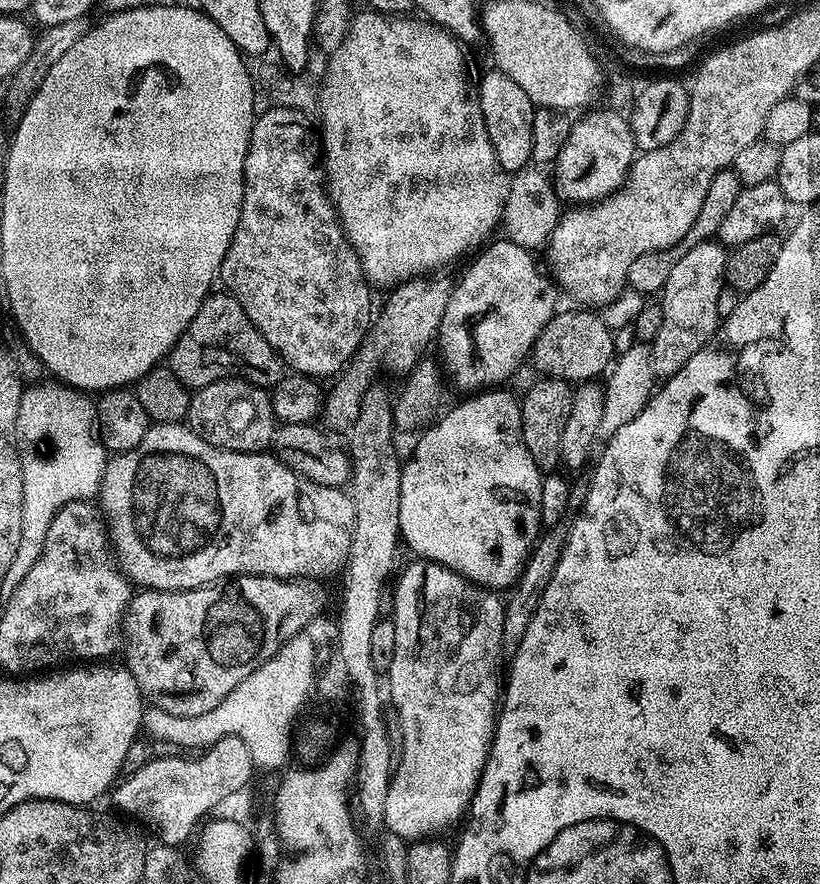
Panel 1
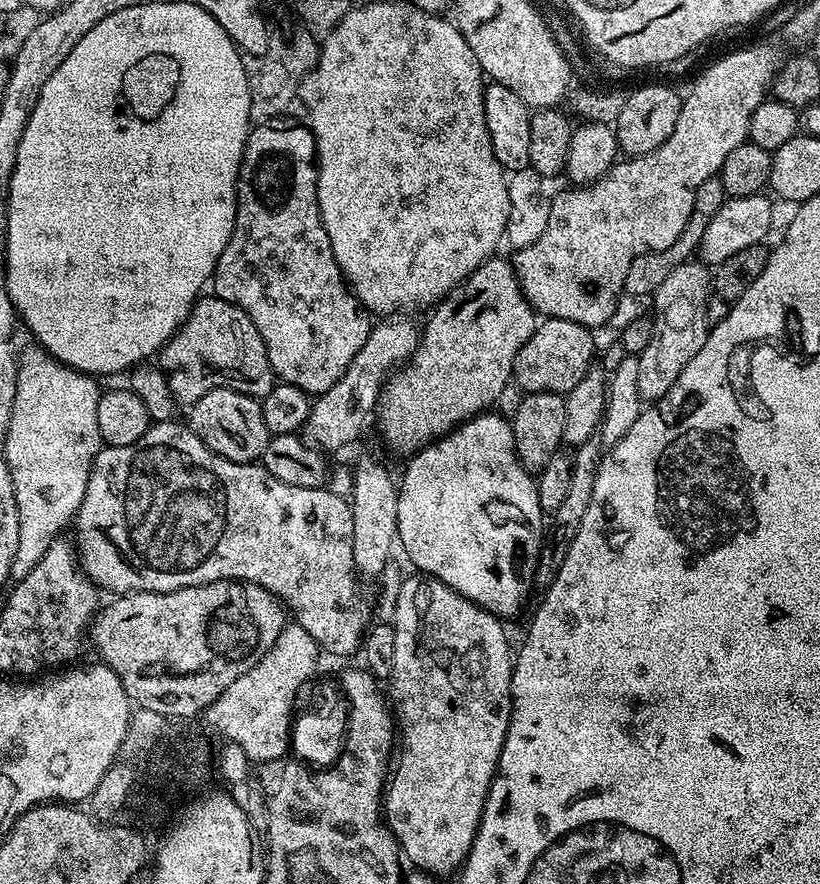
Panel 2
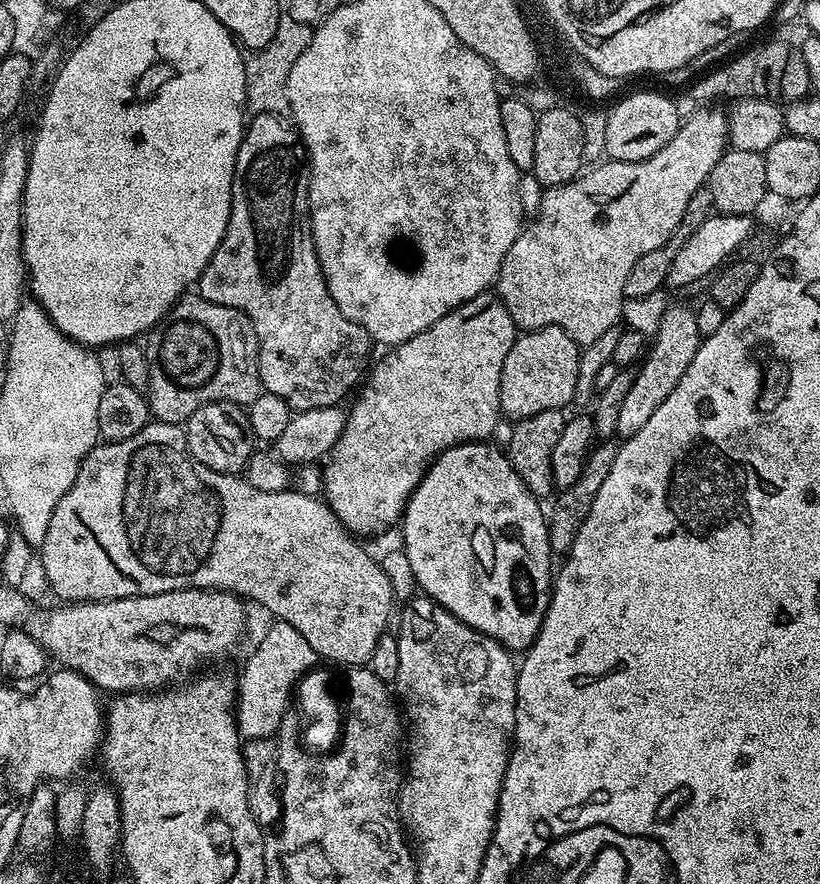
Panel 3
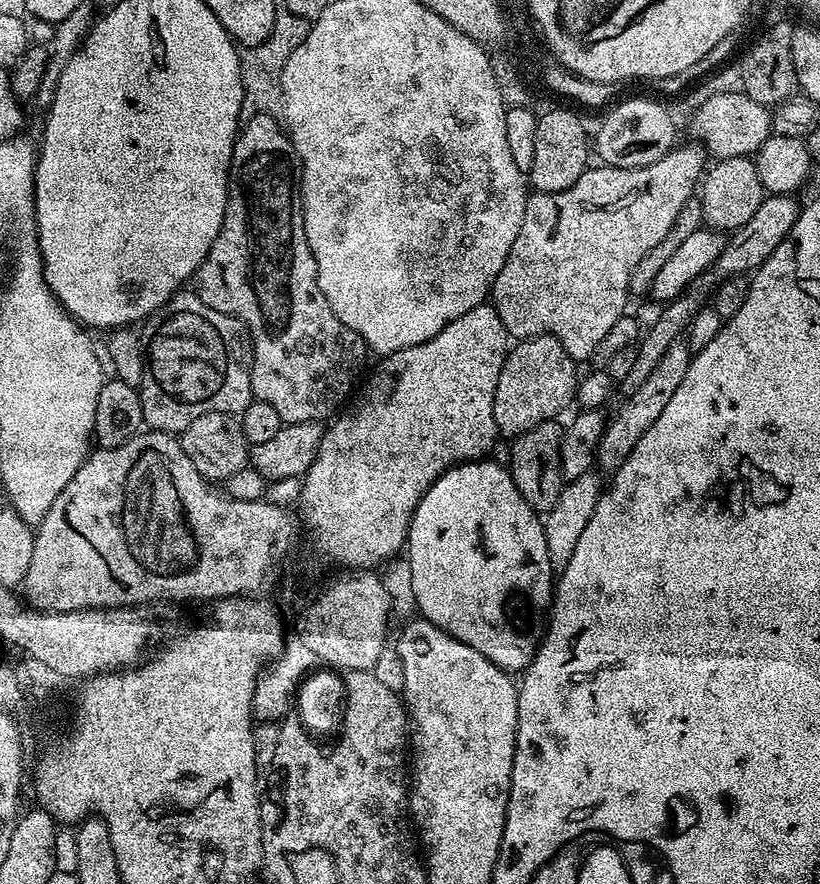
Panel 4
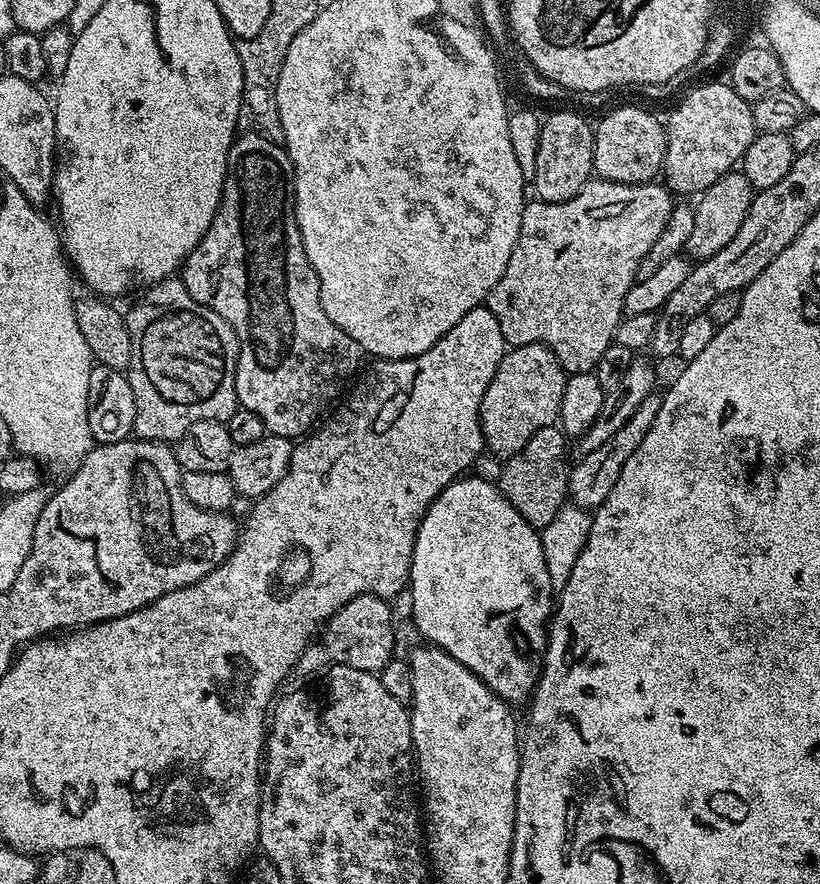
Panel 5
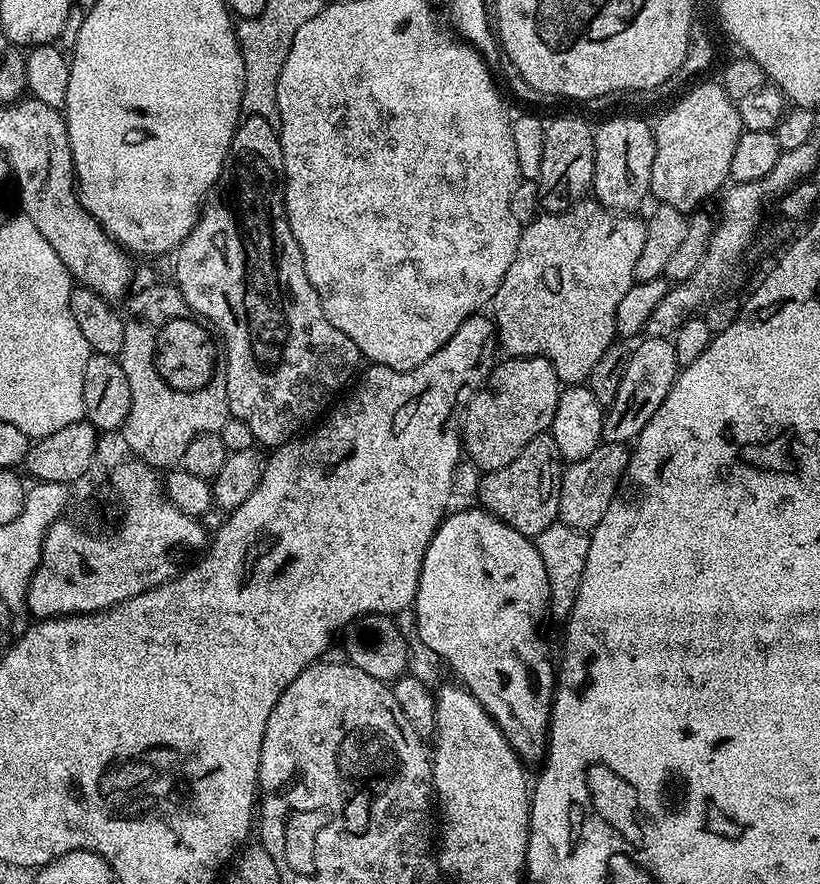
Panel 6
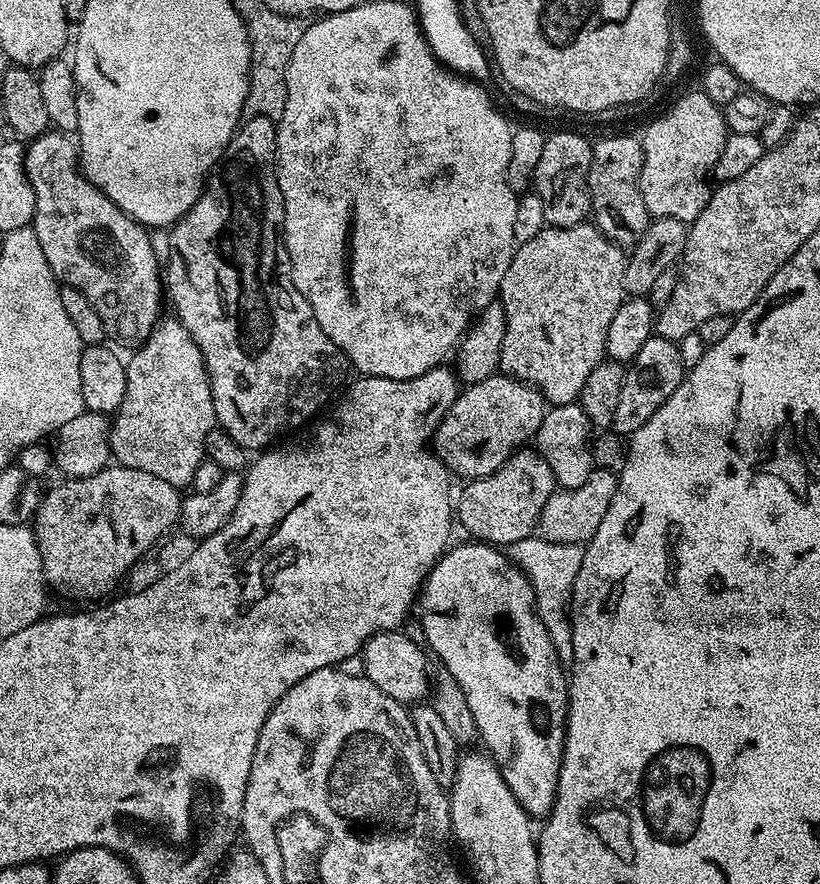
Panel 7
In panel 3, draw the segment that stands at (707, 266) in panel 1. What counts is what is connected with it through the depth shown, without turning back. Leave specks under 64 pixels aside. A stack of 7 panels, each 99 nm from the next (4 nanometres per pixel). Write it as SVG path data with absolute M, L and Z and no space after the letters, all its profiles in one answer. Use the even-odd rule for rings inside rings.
M670 304L662 314L655 335L647 345L642 363L635 369L633 386L622 401L617 426L617 433L621 437L627 438L638 434L638 430L646 426L650 414L654 414L654 410L658 410L658 406L662 406L662 402L670 398L670 390L678 386L678 378L682 378L682 374L686 374L686 366L694 362L694 354L698 354L701 339L695 311L691 307Z

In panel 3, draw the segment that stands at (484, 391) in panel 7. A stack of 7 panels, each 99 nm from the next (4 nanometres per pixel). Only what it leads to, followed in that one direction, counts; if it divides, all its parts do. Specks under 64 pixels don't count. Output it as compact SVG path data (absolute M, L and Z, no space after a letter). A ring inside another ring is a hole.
M558 326L521 331L517 335L514 346L510 346L510 354L506 354L506 362L502 366L502 382L498 397L499 411L508 418L523 418L542 414L542 410L567 409L567 404L571 405L576 398L580 350L581 345L576 344L574 338L570 338L570 334L566 334L566 330Z

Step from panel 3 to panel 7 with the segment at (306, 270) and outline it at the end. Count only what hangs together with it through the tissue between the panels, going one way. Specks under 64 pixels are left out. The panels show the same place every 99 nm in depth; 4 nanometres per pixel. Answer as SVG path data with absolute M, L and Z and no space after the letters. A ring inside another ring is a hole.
M248 116L232 135L232 141L224 148L224 155L220 163L208 174L207 181L200 193L200 197L194 202L194 206L182 217L179 222L173 224L170 229L172 237L168 240L168 260L166 256L166 296L172 299L176 307L175 319L179 320L182 326L194 338L194 342L202 350L204 365L210 378L210 390L212 401L216 411L216 422L219 427L228 432L236 442L246 450L264 450L279 438L283 432L304 424L328 399L332 391L340 384L344 376L346 361L341 354L340 348L326 338L326 330L318 326L318 318L314 318L314 310L302 294L298 294L298 286L292 281L292 267L288 251L284 245L282 229L284 226L284 203L280 187L276 181L276 124L270 118L261 116Z

